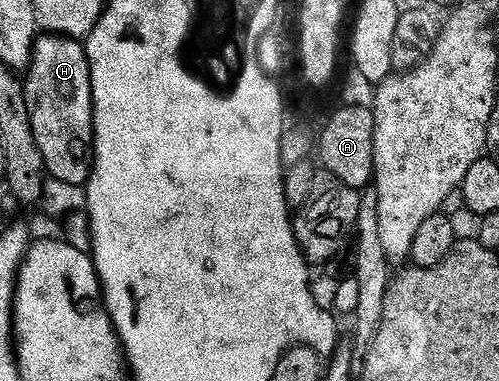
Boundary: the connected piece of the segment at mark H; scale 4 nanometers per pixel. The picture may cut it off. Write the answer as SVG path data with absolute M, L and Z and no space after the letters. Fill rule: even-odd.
M39 34L38 40L34 42L30 69L24 75L24 90L32 121L32 133L36 137L36 145L40 145L47 176L51 180L70 180L85 188L94 165L94 98L90 62L85 46L77 40L67 39L65 35Z

